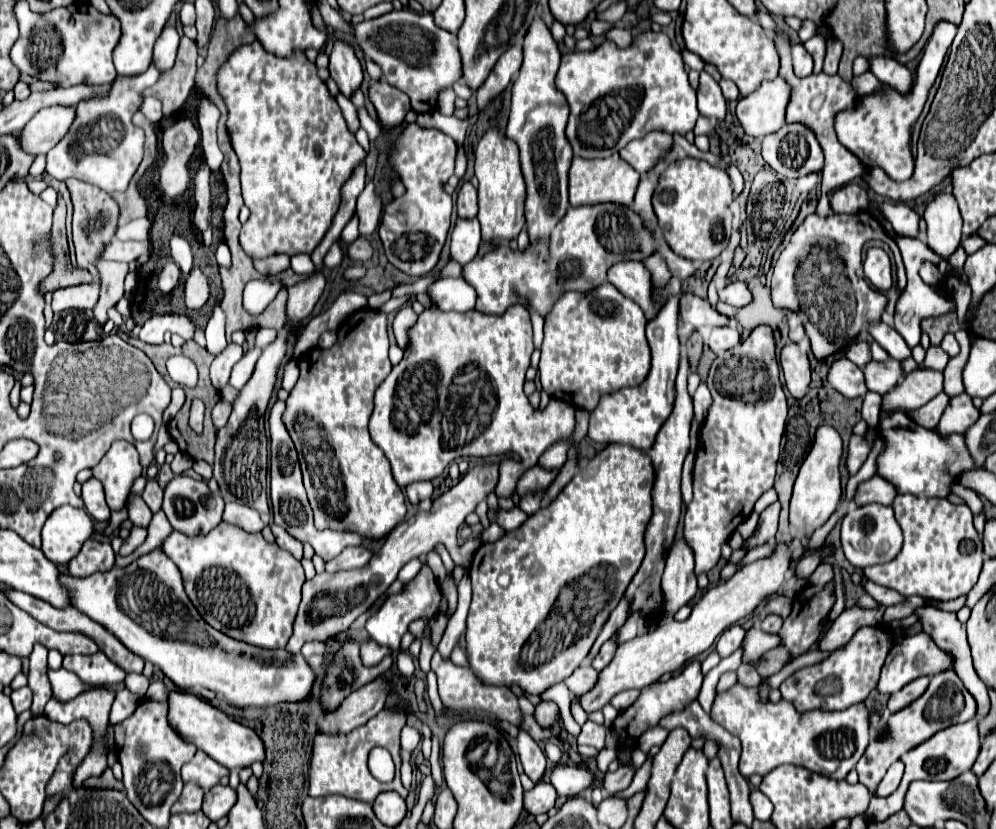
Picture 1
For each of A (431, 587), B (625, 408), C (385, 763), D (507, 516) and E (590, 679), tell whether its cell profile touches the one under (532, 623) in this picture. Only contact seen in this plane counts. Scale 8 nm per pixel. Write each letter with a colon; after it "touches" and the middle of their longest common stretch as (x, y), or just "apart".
A: apart
B: touches (627, 445)
C: apart
D: touches (520, 525)
E: touches (574, 669)

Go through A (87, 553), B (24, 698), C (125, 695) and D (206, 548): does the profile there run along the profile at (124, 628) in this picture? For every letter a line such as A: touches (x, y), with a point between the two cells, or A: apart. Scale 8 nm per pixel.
A: touches (91, 574)
B: apart
C: apart
D: touches (201, 615)

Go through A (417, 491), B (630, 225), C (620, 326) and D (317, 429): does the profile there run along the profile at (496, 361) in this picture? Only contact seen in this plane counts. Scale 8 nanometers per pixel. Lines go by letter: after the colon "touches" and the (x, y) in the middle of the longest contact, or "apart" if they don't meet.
A: touches (416, 481)
B: touches (496, 314)
C: touches (564, 400)
D: touches (373, 440)

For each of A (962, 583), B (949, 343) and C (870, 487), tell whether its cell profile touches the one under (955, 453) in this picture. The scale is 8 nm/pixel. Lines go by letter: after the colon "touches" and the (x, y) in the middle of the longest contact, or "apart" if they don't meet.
A: touches (921, 496)
B: apart
C: touches (888, 482)

